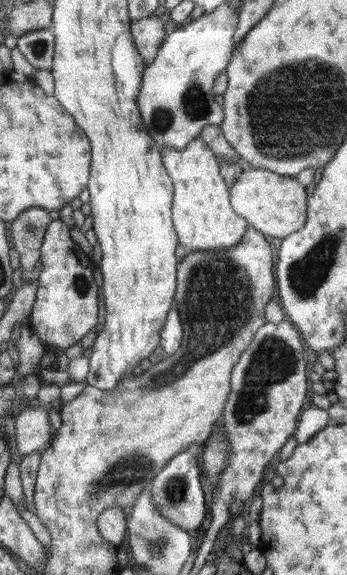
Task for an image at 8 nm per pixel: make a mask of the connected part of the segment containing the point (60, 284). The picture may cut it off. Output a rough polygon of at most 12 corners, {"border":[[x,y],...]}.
{"border":[[60,219],[42,243],[31,326],[63,353],[96,325],[88,257]]}

